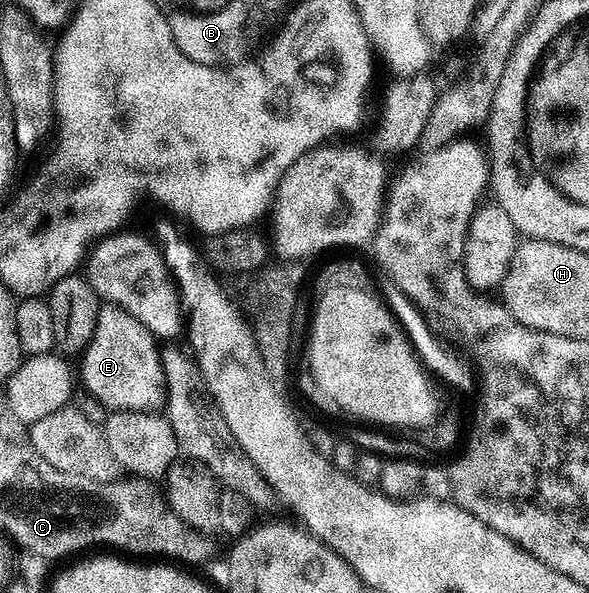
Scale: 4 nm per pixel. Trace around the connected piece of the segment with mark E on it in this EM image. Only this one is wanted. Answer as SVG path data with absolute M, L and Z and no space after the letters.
M100 305L97 328L93 332L91 343L81 354L81 358L83 358L82 385L93 396L97 396L97 400L101 400L101 404L105 404L108 411L154 411L156 408L162 407L167 400L167 385L163 379L159 352L160 347L157 345L155 335L149 333L145 324L141 324L141 320L133 320L133 316L129 316L129 312L125 312L120 306Z

